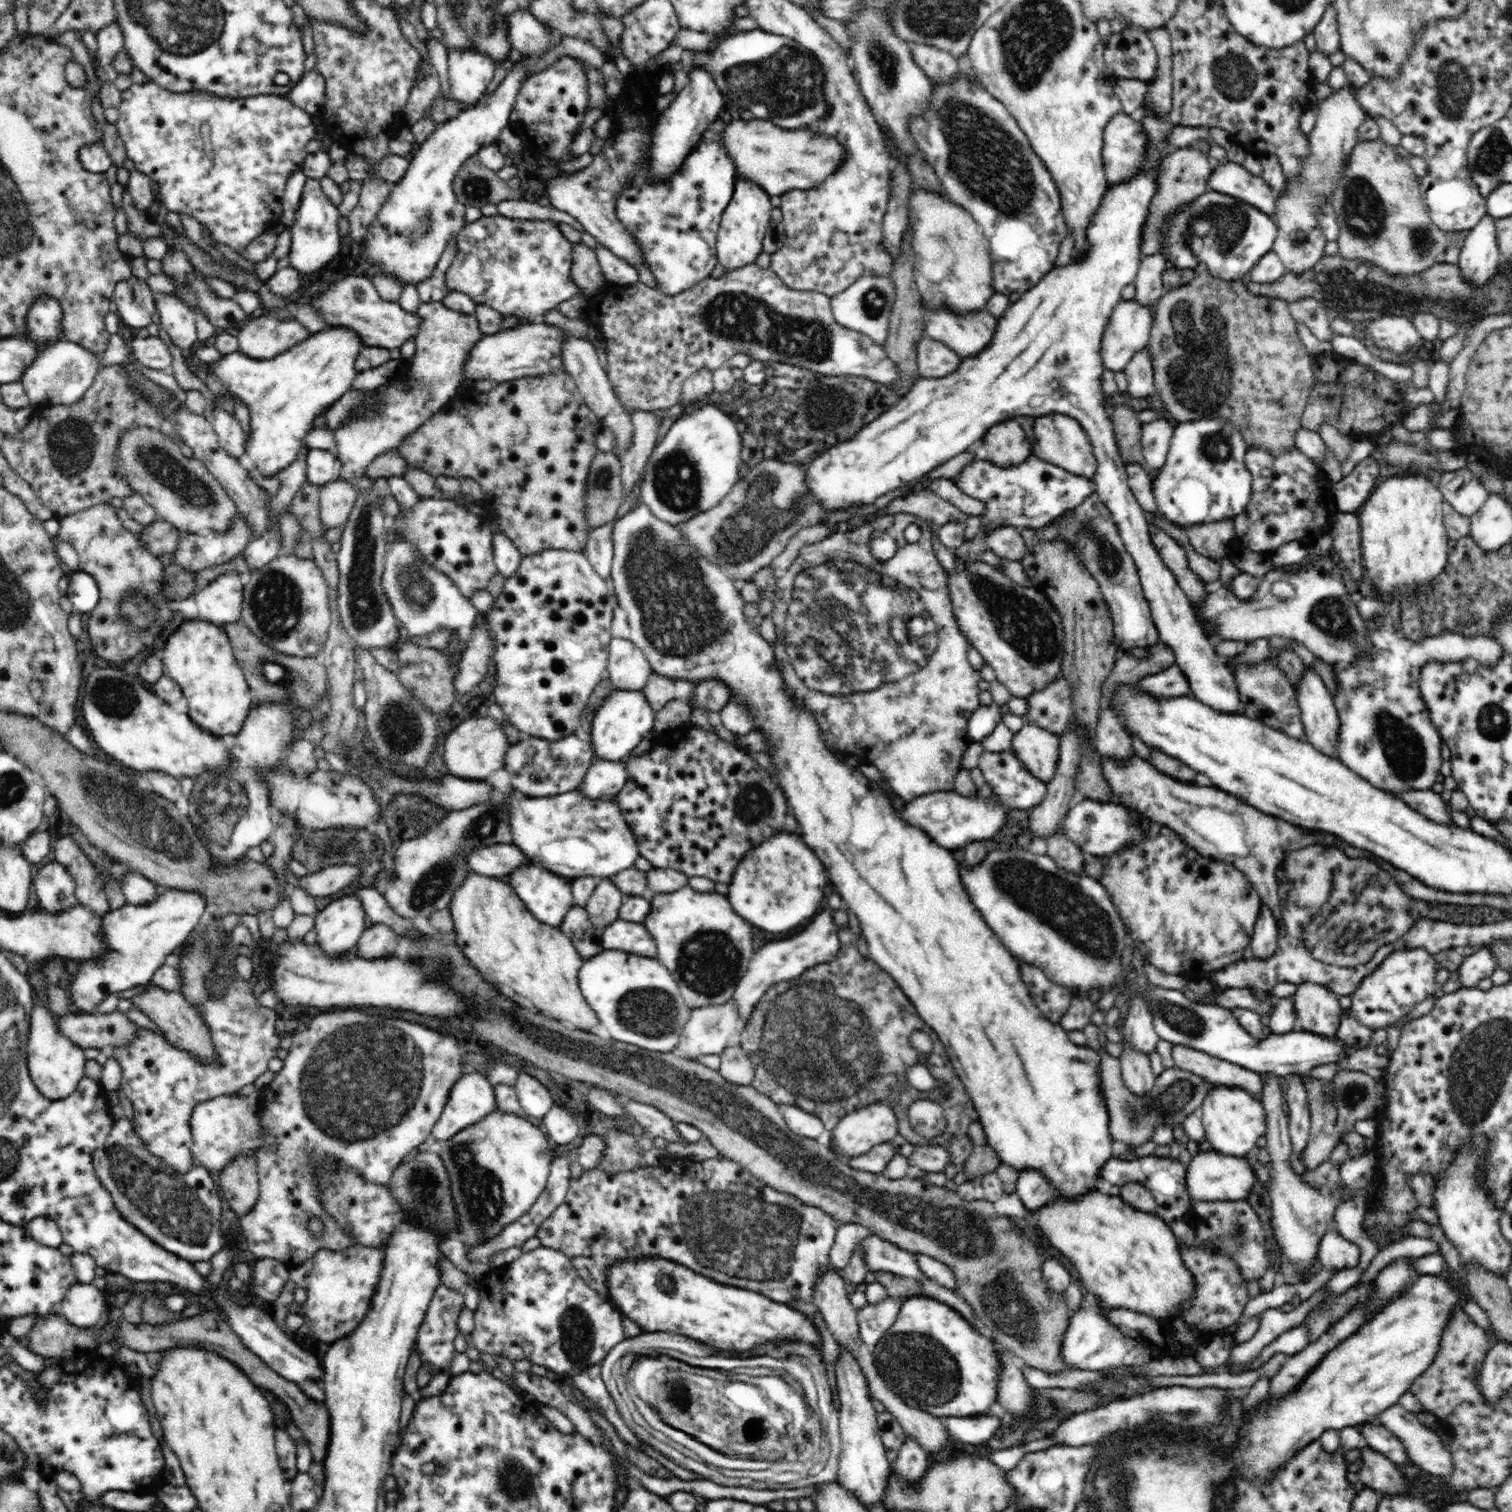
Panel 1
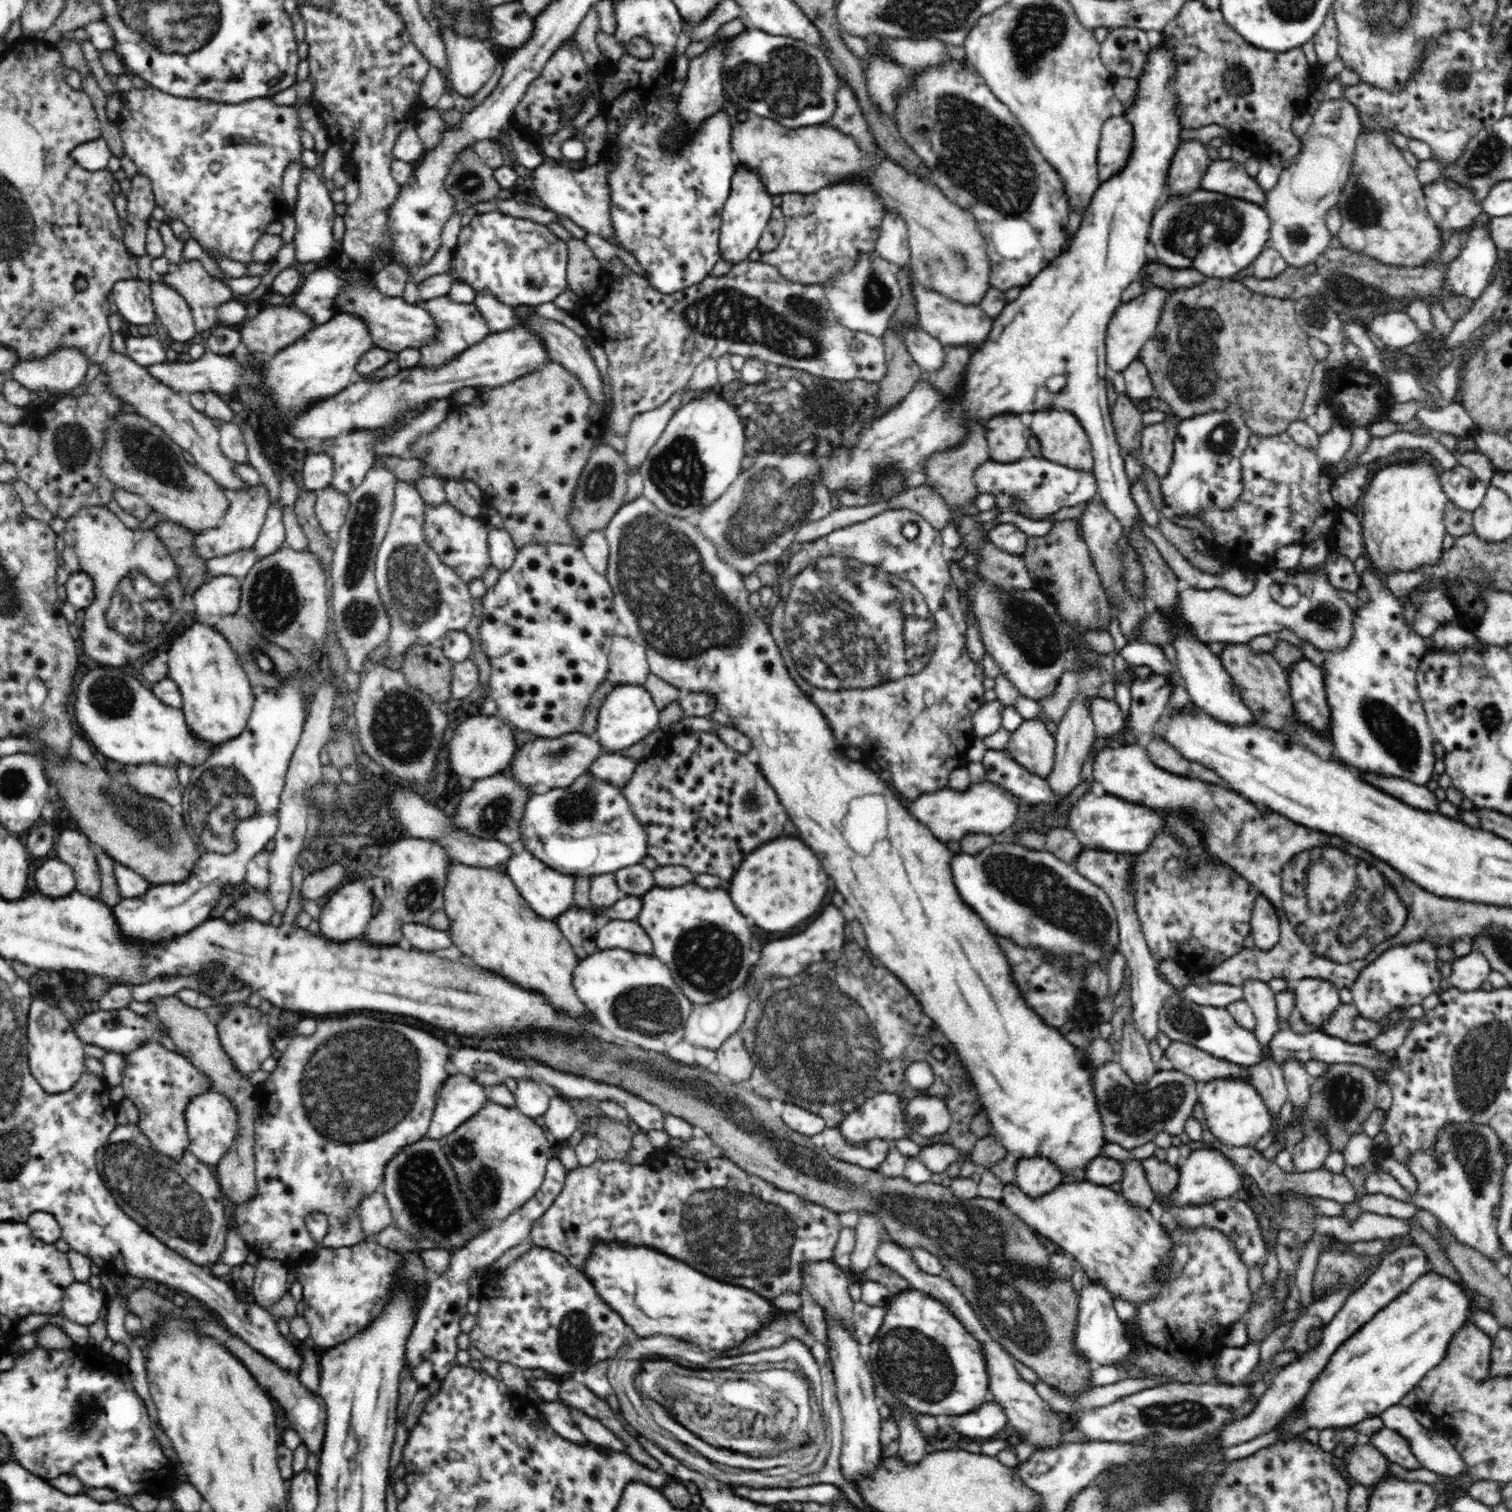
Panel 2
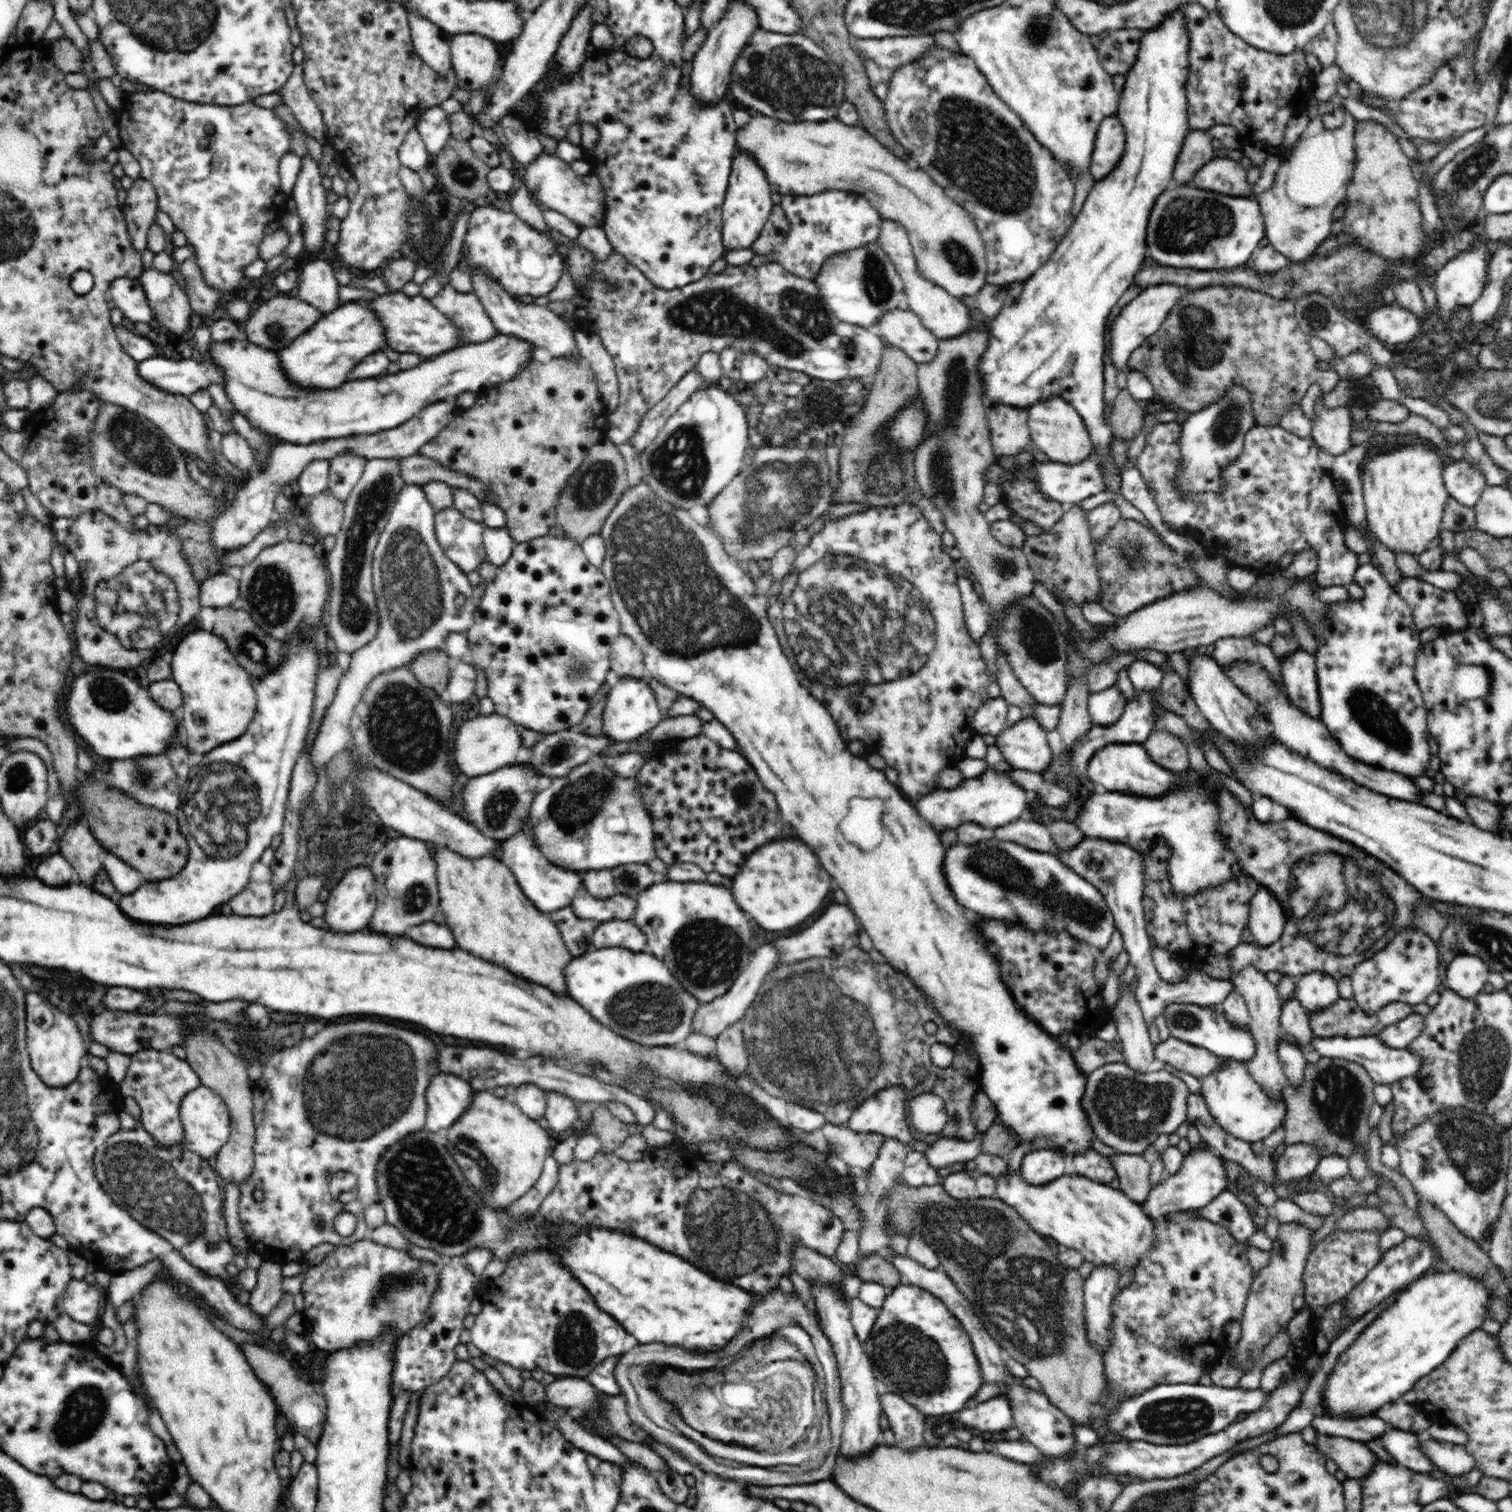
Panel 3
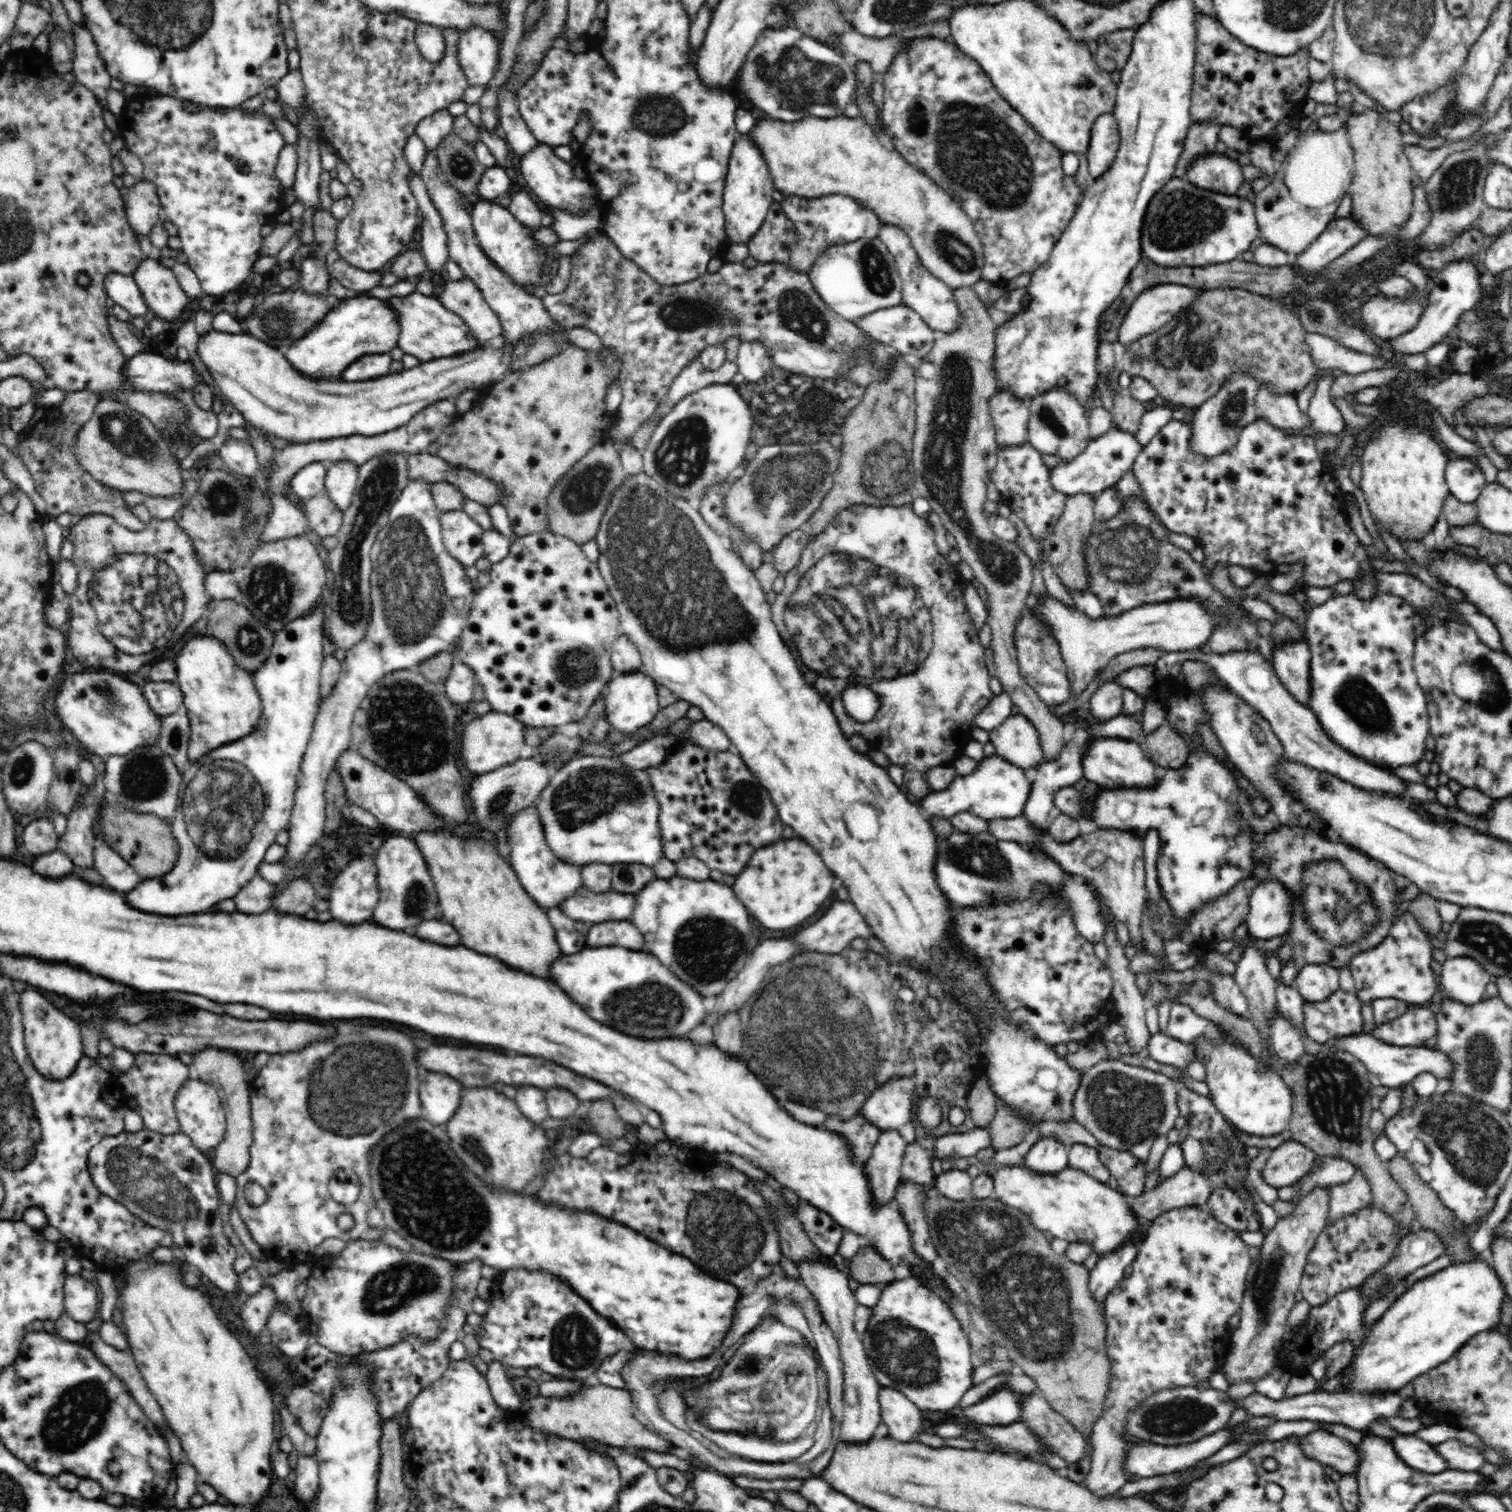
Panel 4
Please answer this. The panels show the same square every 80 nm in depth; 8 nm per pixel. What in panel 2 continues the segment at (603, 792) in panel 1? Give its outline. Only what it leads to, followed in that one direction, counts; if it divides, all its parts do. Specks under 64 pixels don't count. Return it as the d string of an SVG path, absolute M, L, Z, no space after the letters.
M606 753L588 765L589 772L598 782L609 782L624 787L632 778L638 761L619 753Z

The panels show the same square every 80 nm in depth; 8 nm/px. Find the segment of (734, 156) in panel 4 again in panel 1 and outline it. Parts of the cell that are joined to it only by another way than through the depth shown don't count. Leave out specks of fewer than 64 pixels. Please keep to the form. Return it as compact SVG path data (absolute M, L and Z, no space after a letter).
M737 177L734 182L734 194L722 213L717 230L717 259L728 272L754 264L756 257L762 253L762 244L771 221L772 203L770 195L755 182Z

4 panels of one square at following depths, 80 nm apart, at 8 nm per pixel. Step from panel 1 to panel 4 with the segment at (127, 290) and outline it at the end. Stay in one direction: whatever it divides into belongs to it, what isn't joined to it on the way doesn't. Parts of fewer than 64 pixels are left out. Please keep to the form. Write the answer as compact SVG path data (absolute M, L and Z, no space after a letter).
M114 273L108 274L103 281L107 296L116 305L125 308L132 317L146 316L149 308L133 276Z

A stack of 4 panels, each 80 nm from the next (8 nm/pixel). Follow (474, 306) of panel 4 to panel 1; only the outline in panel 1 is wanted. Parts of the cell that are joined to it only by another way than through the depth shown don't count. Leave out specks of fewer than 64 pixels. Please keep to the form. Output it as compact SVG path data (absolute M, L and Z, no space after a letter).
M438 301L422 302L418 307L417 315L421 318L421 323L418 334L415 336L414 356L403 363L401 373L392 383L373 390L372 397L379 400L377 413L372 409L366 409L359 415L350 417L347 423L342 423L335 430L336 453L334 454L341 464L338 480L346 480L355 485L358 478L366 476L368 466L374 462L376 457L396 450L407 437L410 437L434 413L437 413L443 405L448 403L457 394L457 388L462 386L460 380L462 368L470 356L470 350L484 336L479 329L475 312L472 314L456 312L446 308L441 301Z

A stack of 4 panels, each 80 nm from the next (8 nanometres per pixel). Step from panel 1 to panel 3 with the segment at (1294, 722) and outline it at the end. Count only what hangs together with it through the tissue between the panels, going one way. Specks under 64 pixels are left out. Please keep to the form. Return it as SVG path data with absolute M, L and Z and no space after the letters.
M1253 635L1246 636L1246 638L1236 638L1235 636L1228 636L1228 638L1218 638L1216 642L1214 642L1214 651L1212 655L1217 663L1222 666L1230 666L1232 662L1255 662L1258 666L1261 666L1267 672L1270 672L1270 678L1282 687L1282 691L1284 691L1282 684L1282 667L1280 667L1280 661L1277 659L1276 654L1273 653L1270 645L1266 646L1262 644L1260 641L1256 640Z

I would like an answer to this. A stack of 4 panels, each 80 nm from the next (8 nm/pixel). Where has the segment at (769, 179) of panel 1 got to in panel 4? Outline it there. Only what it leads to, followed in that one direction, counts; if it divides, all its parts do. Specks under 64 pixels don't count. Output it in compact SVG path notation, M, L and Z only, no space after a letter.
M807 116L796 122L758 119L747 136L761 150L775 190L784 195L806 198L833 194L852 197L863 204L864 208L872 209L883 224L899 226L911 239L923 267L952 290L962 286L970 288L980 280L984 267L982 242L966 211L928 175L906 162L898 151L886 150L876 137L873 127L861 116L856 118Z

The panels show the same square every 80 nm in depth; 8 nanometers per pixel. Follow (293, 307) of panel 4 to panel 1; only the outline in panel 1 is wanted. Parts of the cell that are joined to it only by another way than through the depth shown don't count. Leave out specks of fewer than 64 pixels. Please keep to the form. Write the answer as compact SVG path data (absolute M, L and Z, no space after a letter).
M269 315L247 320L235 331L240 350L256 360L268 360L306 340L307 328L295 318L278 320Z

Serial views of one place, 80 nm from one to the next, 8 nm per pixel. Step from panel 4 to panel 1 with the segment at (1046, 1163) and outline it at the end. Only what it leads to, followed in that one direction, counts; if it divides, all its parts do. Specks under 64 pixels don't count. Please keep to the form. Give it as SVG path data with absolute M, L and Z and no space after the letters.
M1026 1168L1018 1172L1015 1194L1031 1212L1044 1208L1055 1198L1054 1189L1049 1180L1035 1168Z

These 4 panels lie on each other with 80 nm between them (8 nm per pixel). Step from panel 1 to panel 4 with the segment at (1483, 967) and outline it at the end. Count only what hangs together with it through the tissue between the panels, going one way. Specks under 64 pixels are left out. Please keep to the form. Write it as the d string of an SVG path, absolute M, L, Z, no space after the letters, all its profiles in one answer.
M1468 957L1447 959L1438 979L1441 992L1448 999L1473 1005L1484 998L1491 974L1476 960Z

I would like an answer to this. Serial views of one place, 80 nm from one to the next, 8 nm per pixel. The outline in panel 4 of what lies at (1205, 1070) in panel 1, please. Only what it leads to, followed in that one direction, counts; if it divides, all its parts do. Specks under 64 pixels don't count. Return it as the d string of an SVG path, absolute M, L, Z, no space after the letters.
M1160 1031L1148 1040L1148 1056L1162 1064L1174 1066L1182 1071L1193 1061L1200 1061L1192 1043L1185 1043Z

